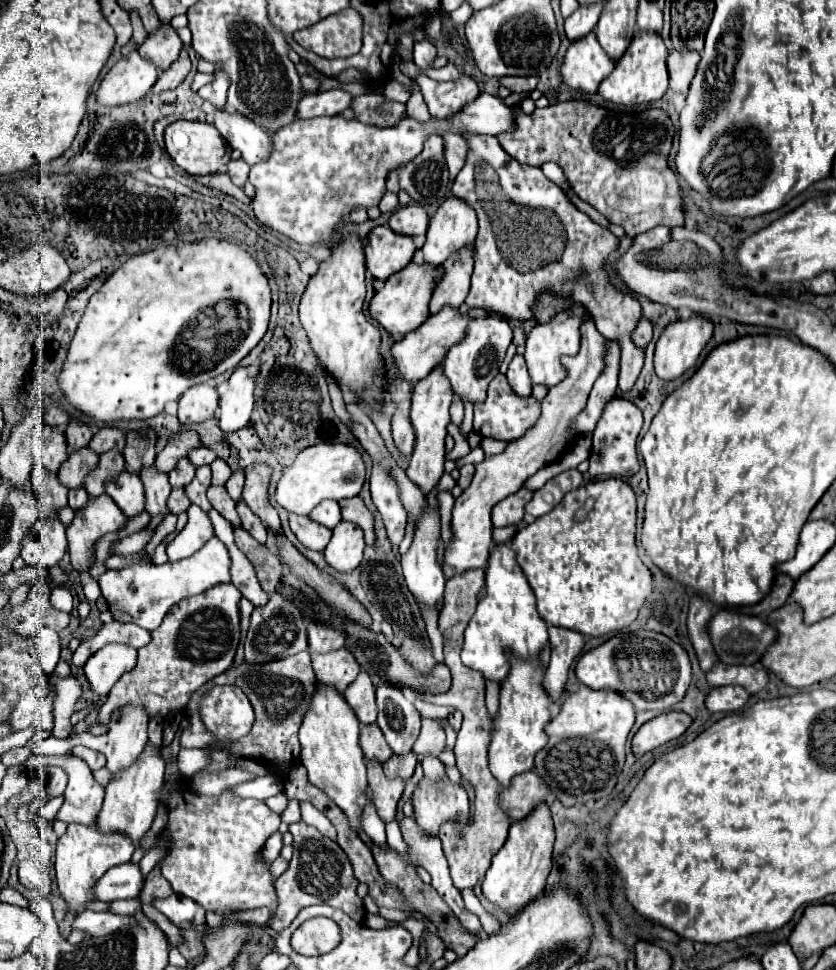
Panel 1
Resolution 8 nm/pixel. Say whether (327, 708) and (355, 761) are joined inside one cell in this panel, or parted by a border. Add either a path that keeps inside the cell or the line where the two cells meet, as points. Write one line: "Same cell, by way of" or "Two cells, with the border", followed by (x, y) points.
Same cell, by way of (339, 733)

